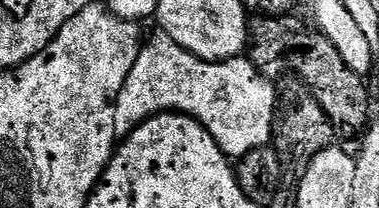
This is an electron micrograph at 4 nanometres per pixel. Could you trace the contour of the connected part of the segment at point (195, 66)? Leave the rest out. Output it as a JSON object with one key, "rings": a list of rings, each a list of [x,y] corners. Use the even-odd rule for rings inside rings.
{"rings":[[[161,32],[145,39],[136,64],[132,64],[132,72],[128,72],[128,80],[124,80],[124,88],[120,88],[120,96],[114,101],[116,108],[116,132],[119,136],[130,134],[139,124],[156,114],[173,112],[187,114],[195,118],[206,131],[220,144],[227,158],[237,160],[261,146],[271,145],[270,133],[276,130],[276,86],[265,74],[260,73],[249,57],[239,56],[226,62],[206,62],[197,58],[192,52],[180,48],[172,36]]]}

